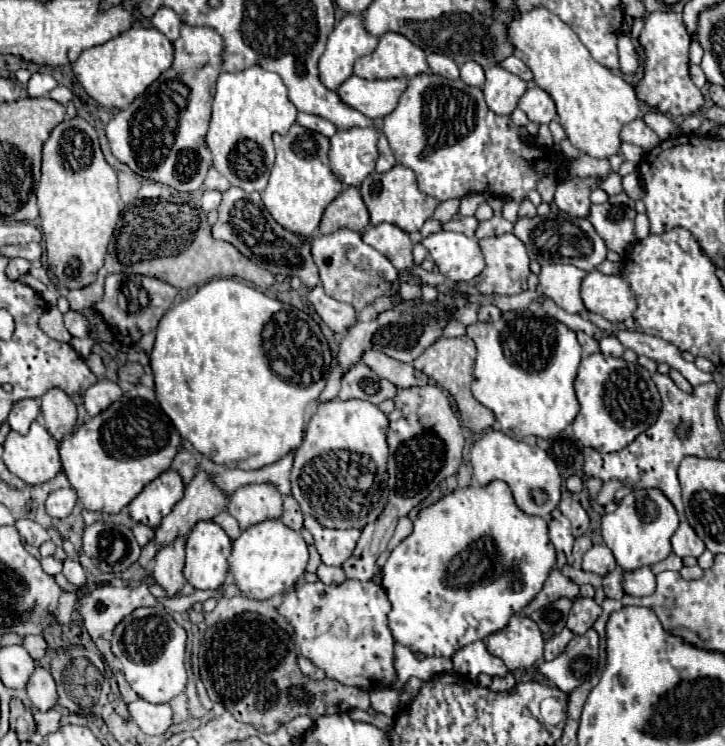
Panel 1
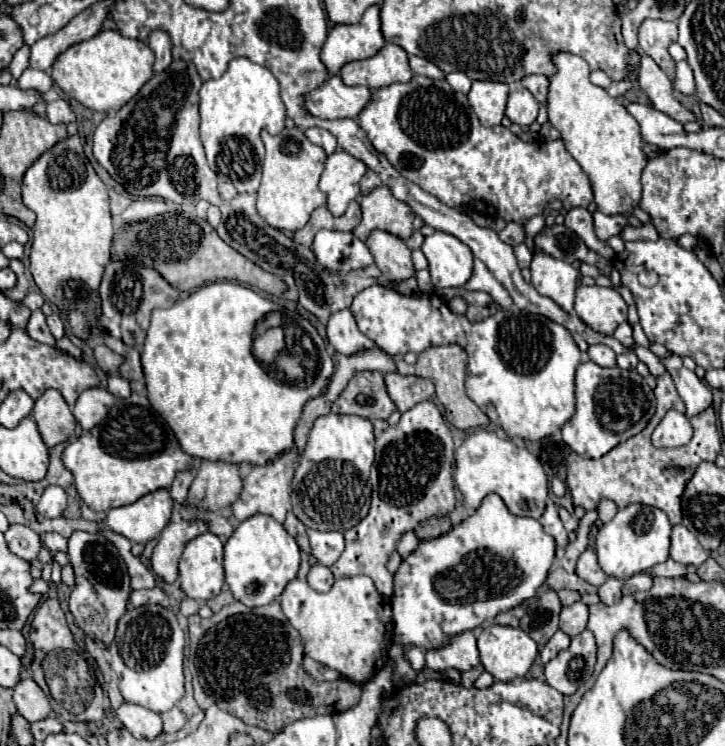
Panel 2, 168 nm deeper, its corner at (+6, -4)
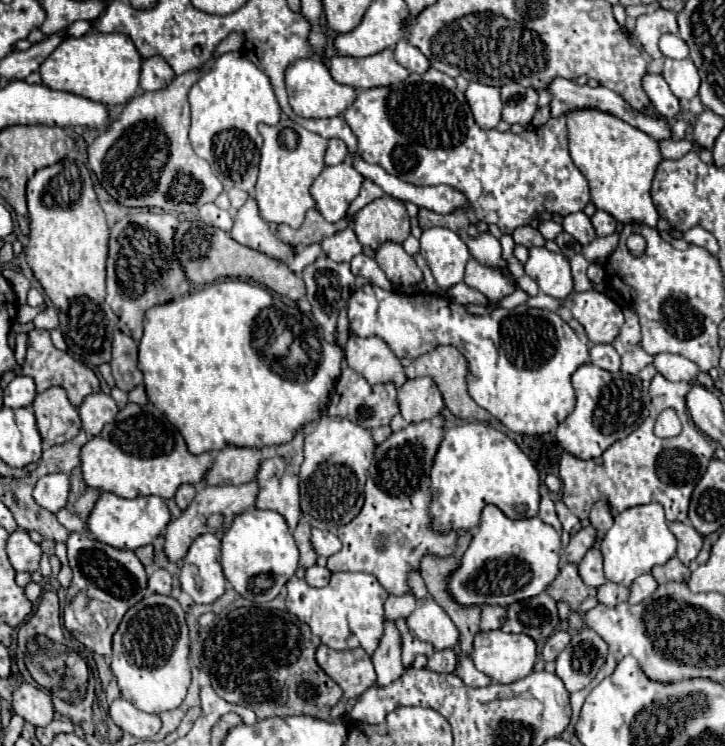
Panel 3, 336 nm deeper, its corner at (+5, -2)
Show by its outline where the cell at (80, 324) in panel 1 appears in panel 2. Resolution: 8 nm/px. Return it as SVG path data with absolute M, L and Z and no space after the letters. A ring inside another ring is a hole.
M53 312L53 314L47 318L47 324L49 324L51 334L53 334L55 338L63 338L63 336L65 336L65 324L63 324L59 312Z

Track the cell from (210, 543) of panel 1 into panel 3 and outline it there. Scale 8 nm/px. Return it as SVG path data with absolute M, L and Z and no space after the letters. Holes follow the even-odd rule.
M214 534L198 536L194 540L194 544L190 546L188 554L184 556L180 584L182 584L182 590L186 594L190 594L196 604L212 604L224 594L226 578L224 578L224 572L222 572L222 566L218 564L218 560L220 560L220 540Z

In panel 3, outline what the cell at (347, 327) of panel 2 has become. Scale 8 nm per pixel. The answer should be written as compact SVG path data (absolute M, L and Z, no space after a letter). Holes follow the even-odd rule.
M350 334L344 346L344 356L348 366L360 372L370 384L392 382L400 388L402 382L406 382L398 356L380 338L358 338Z

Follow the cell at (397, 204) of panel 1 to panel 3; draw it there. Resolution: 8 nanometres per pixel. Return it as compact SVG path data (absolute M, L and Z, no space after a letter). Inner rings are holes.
M382 196L354 216L354 232L360 244L372 250L388 240L402 244L410 236L410 216L400 200Z

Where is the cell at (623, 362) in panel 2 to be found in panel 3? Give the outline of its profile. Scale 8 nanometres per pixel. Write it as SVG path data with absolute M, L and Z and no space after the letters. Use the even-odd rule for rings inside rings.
M624 306L622 312L624 312L626 322L612 346L622 356L622 372L638 374L644 366L652 364L652 356L646 354L638 344L640 342L640 324L638 324L638 316L634 314L634 310L630 306Z

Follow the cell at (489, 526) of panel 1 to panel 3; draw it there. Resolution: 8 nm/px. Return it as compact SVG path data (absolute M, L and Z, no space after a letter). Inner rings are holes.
M496 506L482 510L478 534L472 538L462 564L450 576L450 594L462 606L498 604L508 606L542 594L560 570L560 534L538 516L510 520Z

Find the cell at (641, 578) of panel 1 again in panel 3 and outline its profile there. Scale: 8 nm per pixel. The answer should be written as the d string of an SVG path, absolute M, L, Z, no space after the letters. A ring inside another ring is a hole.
M644 574L640 578L634 580L634 584L630 586L630 604L638 604L642 600L646 600L650 594L654 594L654 590L658 588L658 582L654 580L652 574Z

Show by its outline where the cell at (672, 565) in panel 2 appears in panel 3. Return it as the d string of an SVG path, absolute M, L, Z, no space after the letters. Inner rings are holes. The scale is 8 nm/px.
M670 558L666 564L656 566L652 570L652 576L662 584L662 582L688 582L690 578L690 570L688 566L684 566L682 562L678 562L678 558Z

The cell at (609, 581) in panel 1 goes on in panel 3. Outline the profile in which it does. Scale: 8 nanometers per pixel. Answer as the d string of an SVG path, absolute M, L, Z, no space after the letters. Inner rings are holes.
M606 582L604 586L598 588L598 602L614 608L616 604L622 604L628 600L630 590L624 588L622 584L614 584L614 582Z

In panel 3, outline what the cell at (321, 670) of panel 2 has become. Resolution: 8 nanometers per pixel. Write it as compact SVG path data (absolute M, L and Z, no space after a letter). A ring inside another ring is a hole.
M328 646L318 648L316 660L320 668L342 688L343 697L330 712L331 718L336 720L347 713L347 700L360 696L374 684L376 672L372 660L364 650L330 650Z

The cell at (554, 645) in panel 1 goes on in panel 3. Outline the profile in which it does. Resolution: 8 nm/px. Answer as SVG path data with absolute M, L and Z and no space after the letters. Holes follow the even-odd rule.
M564 630L554 632L554 634L548 638L546 646L544 646L544 652L542 652L544 660L546 660L546 662L556 660L556 656L566 648L568 642L570 642L570 632L564 632Z

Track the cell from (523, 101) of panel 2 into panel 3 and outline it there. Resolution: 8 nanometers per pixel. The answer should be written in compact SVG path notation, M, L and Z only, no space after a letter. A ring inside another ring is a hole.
M506 84L500 88L502 94L502 120L508 124L530 124L534 112L538 110L538 92L534 88L524 88L520 84Z

